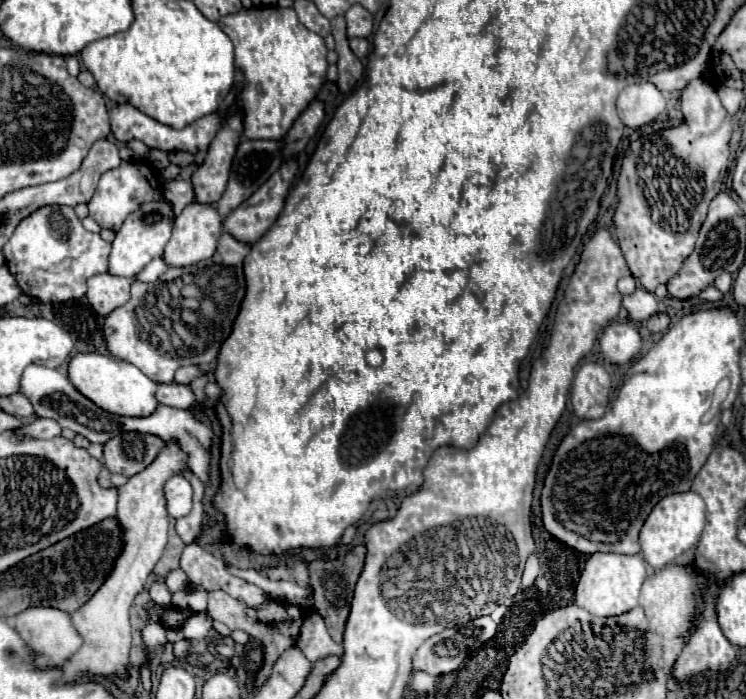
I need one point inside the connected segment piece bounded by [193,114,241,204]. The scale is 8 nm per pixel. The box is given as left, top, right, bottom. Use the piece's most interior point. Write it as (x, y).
(209, 180)

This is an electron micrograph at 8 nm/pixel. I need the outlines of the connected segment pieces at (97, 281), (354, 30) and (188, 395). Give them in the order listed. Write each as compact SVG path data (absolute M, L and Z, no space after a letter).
M109 272L91 276L87 286L89 286L87 290L89 304L103 316L123 306L131 298L129 294L131 280L123 280L123 276L113 276Z
M353 4L353 6L347 10L345 20L347 20L347 34L349 34L349 38L353 38L353 36L369 38L369 36L371 36L373 16L371 16L371 12L367 12L361 4Z
M159 384L155 398L159 404L173 406L173 408L189 408L195 400L195 394L189 386L183 384Z

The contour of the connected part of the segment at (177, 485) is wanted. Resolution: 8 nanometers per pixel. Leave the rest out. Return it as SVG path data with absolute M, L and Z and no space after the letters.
M173 476L165 482L163 486L165 492L165 500L167 500L167 512L173 518L181 518L187 516L191 510L191 498L193 498L193 490L191 484L183 478L183 476Z

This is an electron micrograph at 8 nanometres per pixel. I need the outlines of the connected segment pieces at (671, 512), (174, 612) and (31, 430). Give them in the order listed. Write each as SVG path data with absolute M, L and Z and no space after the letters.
M679 492L679 494L665 496L663 500L659 500L655 504L655 508L651 510L651 514L647 516L647 520L645 520L643 528L641 528L639 542L641 542L643 558L653 568L667 566L677 556L689 552L691 548L695 548L695 544L699 542L703 524L705 524L705 504L703 504L703 498L699 494Z
M169 606L169 608L165 608L163 612L161 612L161 624L165 626L165 628L173 628L173 630L177 630L177 628L181 628L183 624L185 624L185 620L187 618L191 618L191 616L195 616L197 612L193 612L191 608L177 608L177 606Z
M35 418L25 428L17 430L17 436L31 436L31 438L55 438L61 436L61 426L49 418Z

